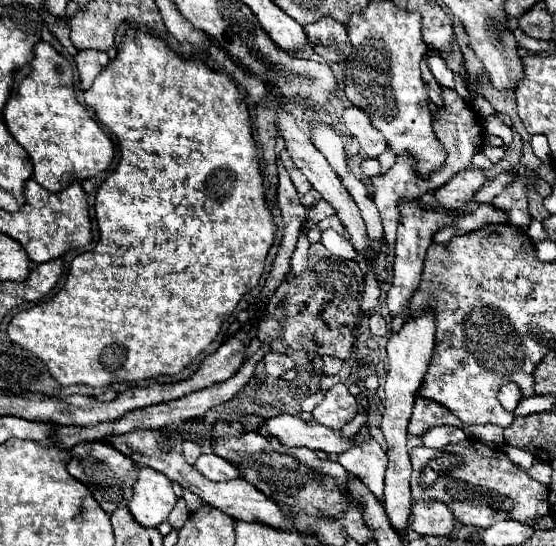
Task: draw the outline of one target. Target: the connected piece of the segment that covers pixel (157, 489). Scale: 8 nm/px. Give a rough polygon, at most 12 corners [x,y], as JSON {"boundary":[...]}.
{"boundary":[[141,467],[129,501],[143,527],[169,517],[177,497],[171,481]]}

